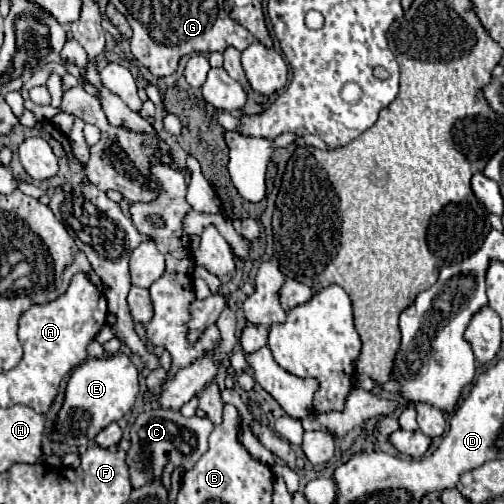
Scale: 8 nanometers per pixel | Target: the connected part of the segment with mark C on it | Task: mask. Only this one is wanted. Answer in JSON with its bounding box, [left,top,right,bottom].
[128,407,212,487]

